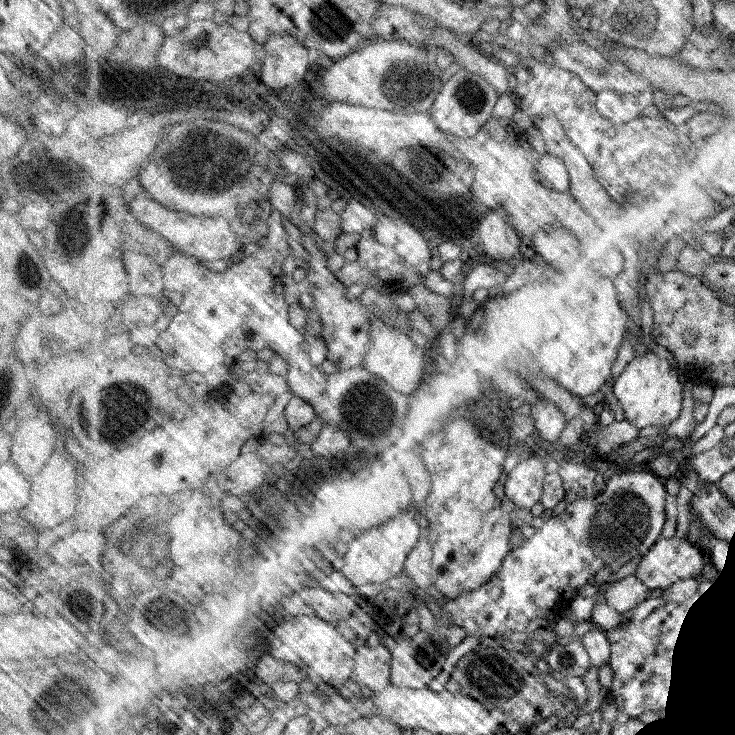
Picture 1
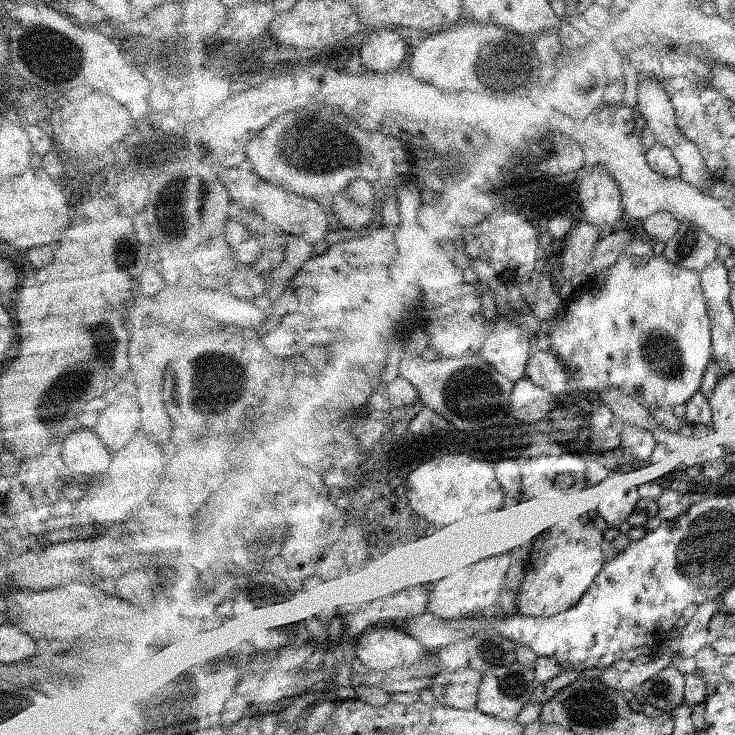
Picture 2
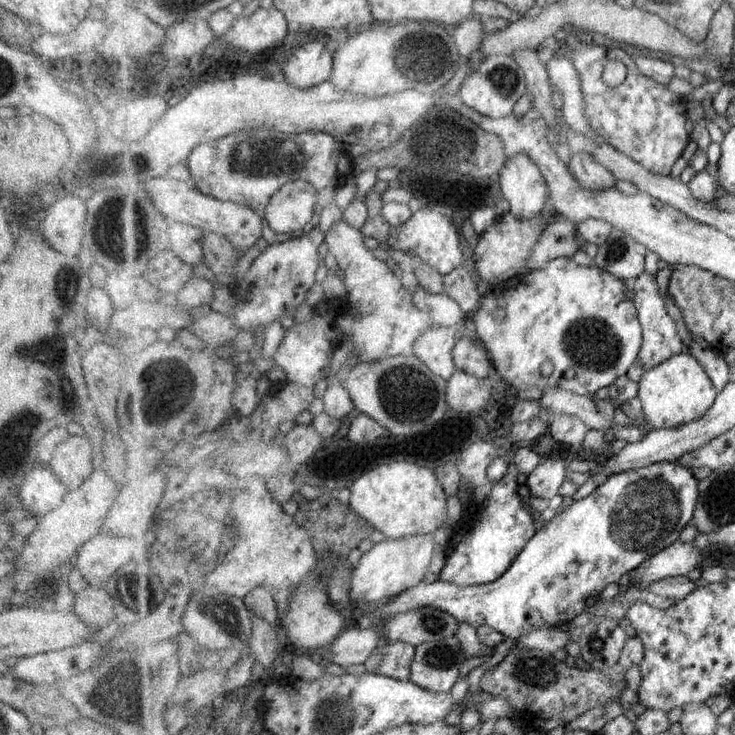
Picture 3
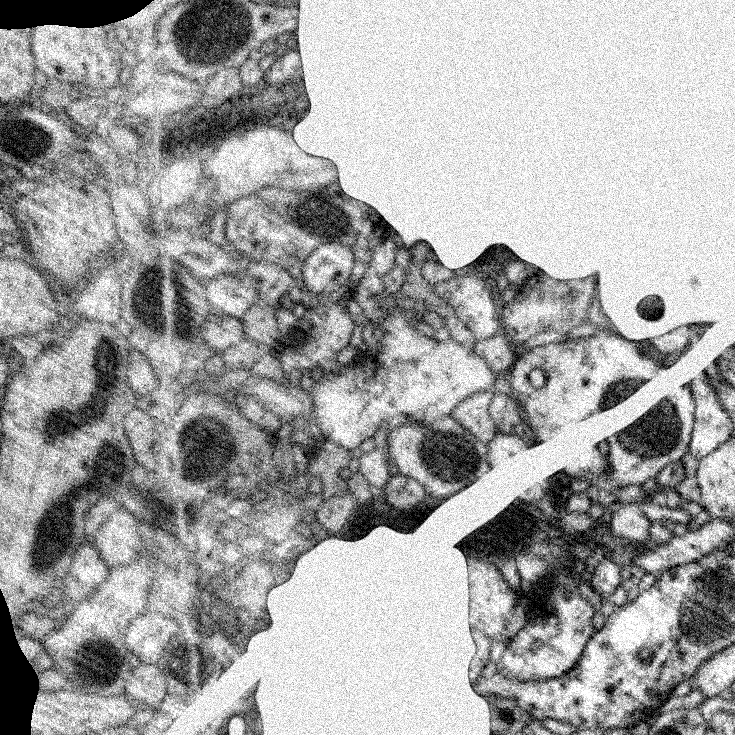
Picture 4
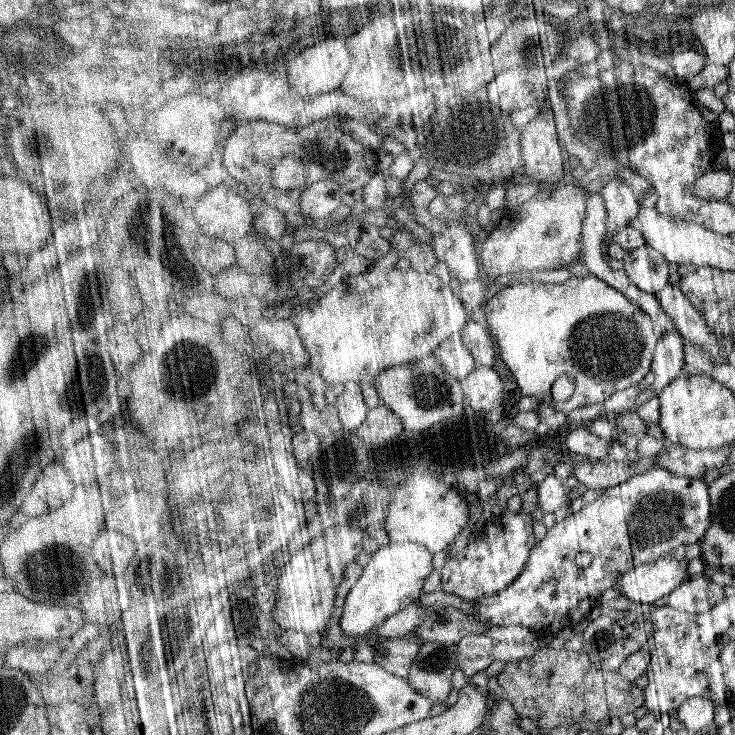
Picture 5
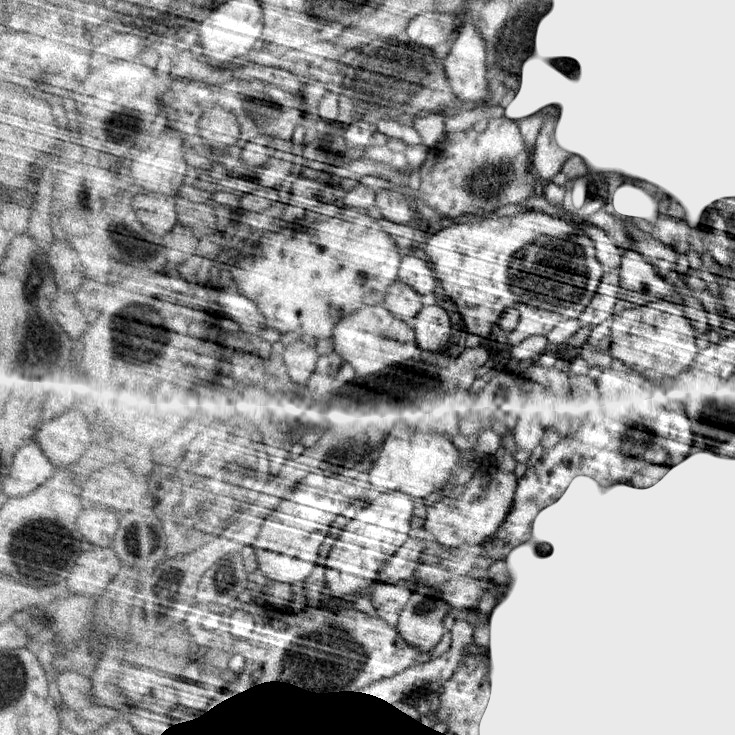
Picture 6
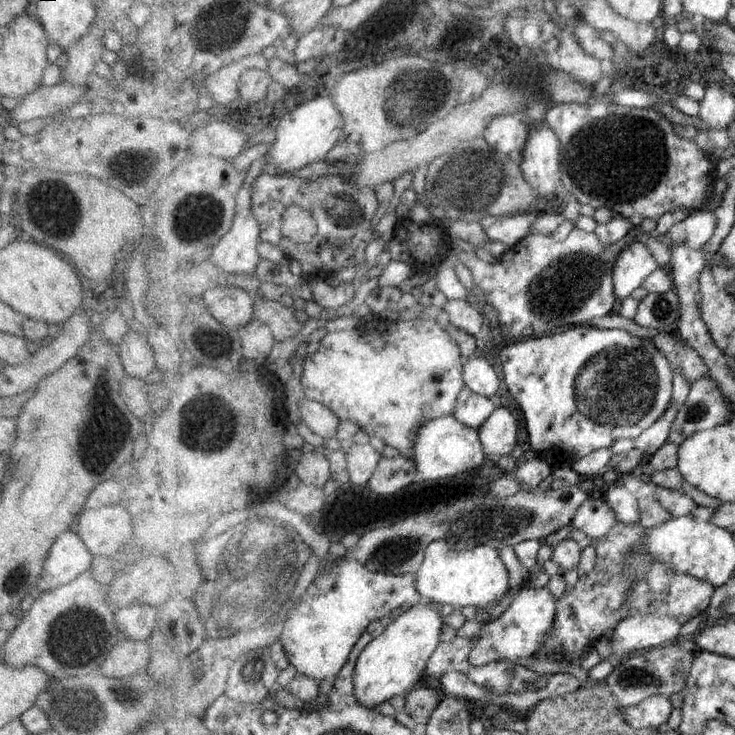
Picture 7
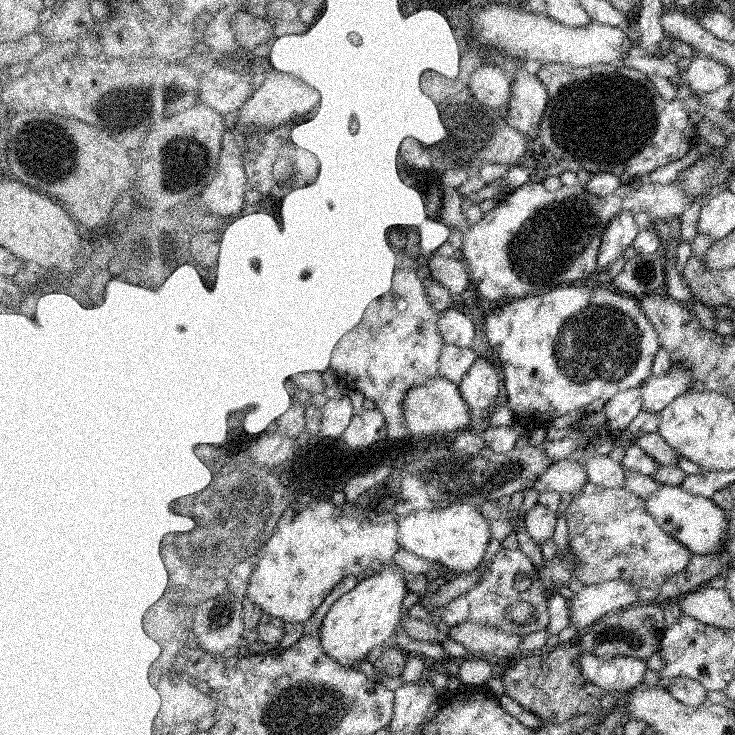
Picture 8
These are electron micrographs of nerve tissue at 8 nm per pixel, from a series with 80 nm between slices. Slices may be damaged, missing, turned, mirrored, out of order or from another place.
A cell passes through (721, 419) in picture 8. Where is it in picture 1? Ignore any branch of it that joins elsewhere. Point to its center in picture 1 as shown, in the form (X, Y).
(650, 389)

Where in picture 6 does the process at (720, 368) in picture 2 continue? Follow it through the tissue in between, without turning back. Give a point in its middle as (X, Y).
(602, 308)

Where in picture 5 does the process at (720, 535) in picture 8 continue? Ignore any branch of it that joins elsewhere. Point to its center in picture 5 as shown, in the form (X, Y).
(637, 523)

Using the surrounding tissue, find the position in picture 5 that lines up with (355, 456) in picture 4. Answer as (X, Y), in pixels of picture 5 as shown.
(336, 389)

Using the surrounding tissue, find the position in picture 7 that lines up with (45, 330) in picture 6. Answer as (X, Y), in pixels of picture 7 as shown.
(113, 417)

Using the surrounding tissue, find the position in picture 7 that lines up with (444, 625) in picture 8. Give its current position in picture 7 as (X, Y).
(470, 671)

